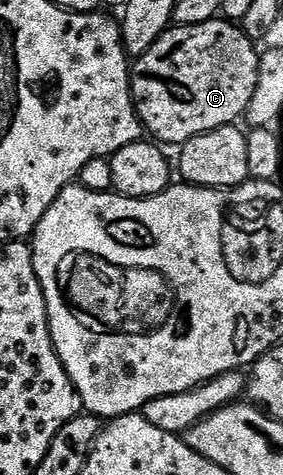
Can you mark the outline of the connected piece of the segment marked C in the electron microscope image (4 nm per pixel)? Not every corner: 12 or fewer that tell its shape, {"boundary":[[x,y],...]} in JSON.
{"boundary":[[230,20],[171,25],[130,94],[162,144],[235,125],[260,50]]}

